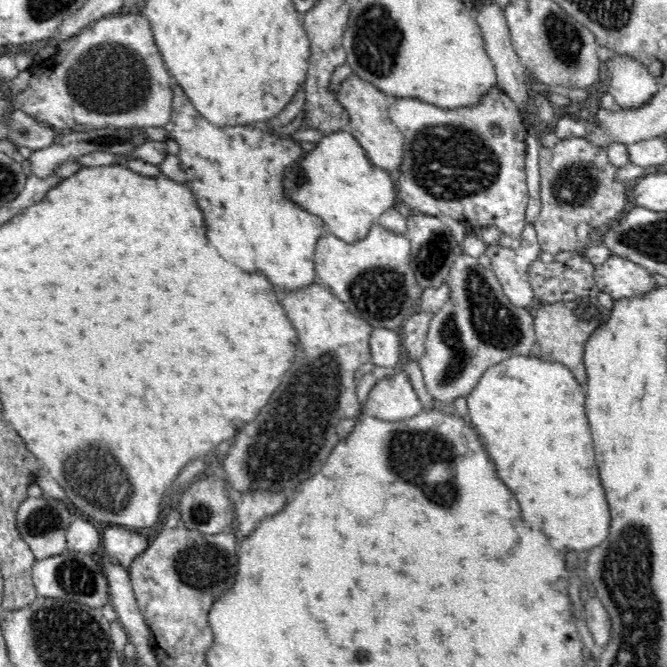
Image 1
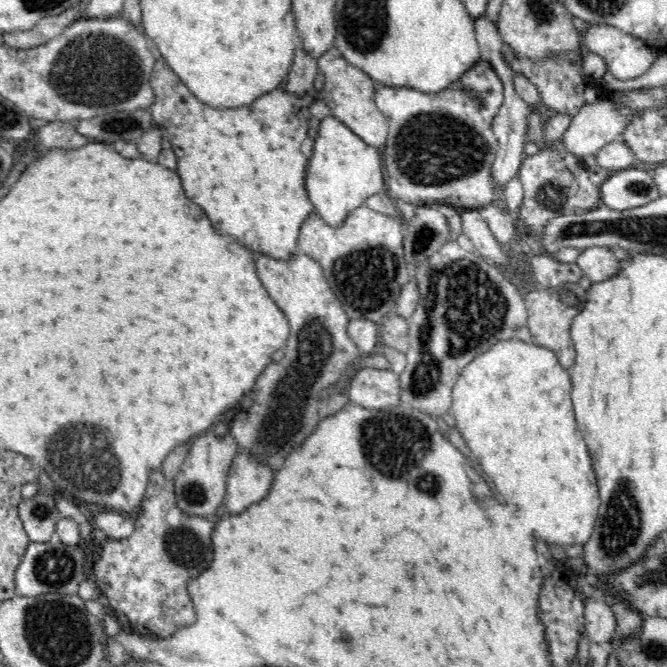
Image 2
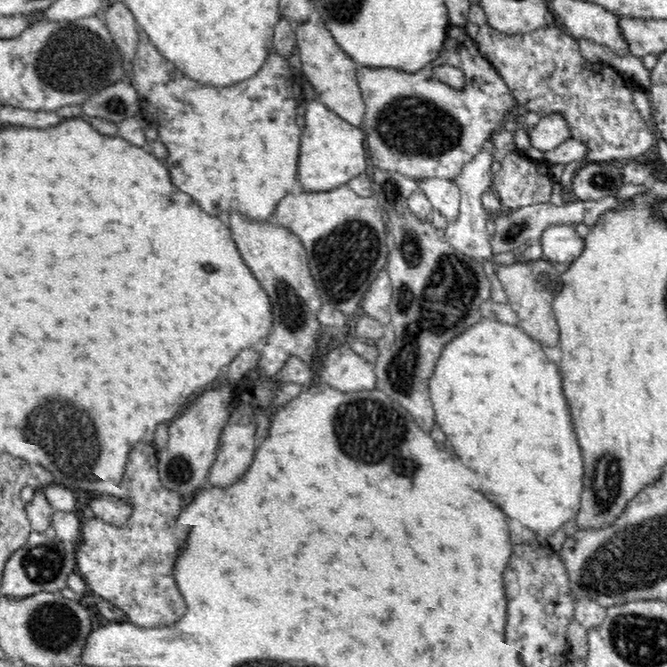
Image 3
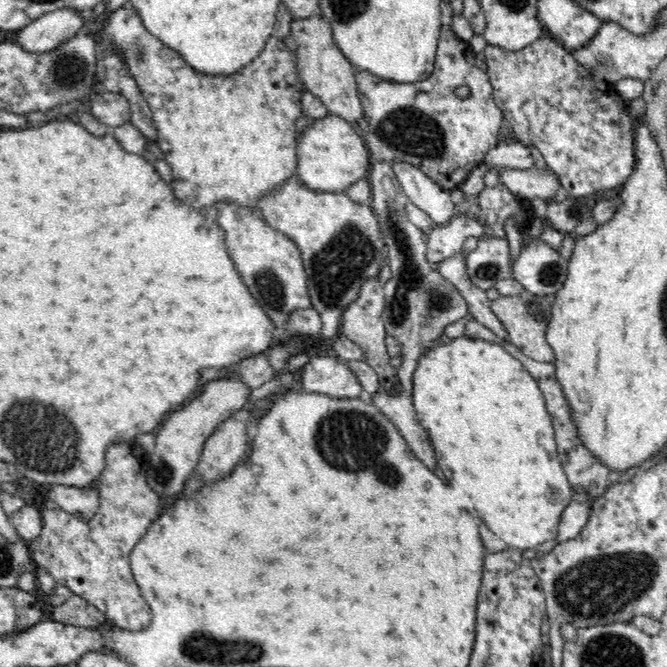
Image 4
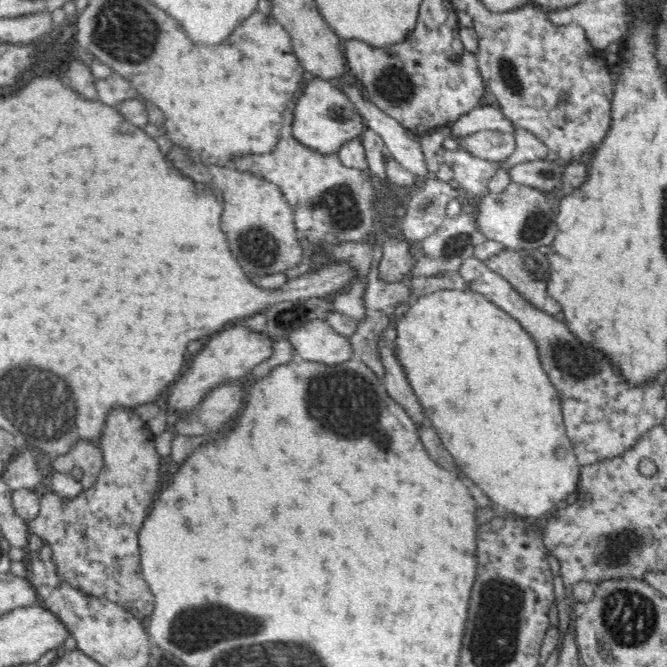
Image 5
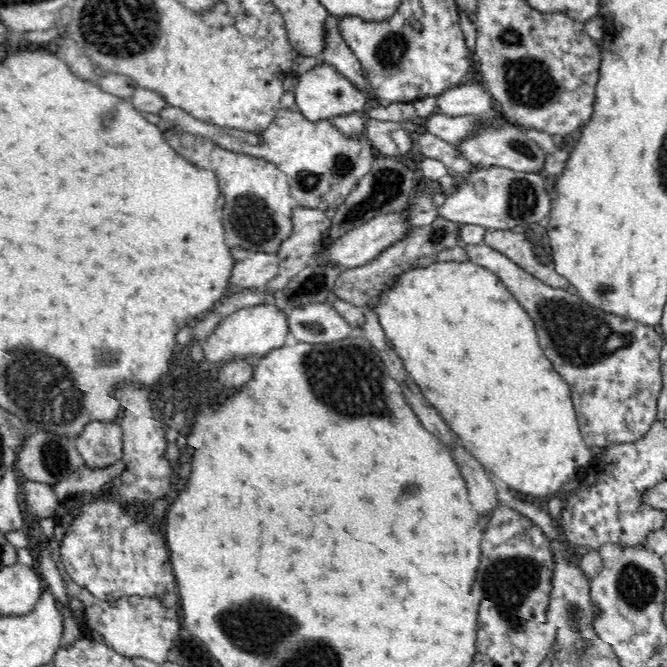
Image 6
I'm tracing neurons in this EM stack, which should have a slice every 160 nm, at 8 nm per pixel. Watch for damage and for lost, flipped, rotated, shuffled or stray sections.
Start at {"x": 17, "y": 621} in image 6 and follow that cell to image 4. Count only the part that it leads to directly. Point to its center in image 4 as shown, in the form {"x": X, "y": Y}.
{"x": 332, "y": 558}

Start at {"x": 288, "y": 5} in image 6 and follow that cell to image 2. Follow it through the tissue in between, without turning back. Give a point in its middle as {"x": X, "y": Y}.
{"x": 351, "y": 94}

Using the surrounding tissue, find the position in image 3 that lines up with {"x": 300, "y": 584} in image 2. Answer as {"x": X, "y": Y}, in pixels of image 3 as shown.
{"x": 308, "y": 587}

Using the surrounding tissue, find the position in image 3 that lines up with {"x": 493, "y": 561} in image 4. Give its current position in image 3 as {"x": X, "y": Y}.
{"x": 500, "y": 537}

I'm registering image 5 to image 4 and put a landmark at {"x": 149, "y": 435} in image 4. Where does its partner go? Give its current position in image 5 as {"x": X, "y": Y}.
{"x": 161, "y": 416}

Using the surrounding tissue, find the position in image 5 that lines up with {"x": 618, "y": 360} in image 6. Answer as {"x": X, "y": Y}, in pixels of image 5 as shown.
{"x": 603, "y": 375}

